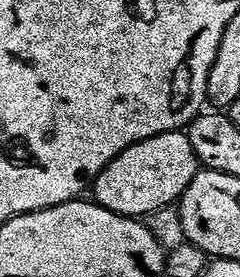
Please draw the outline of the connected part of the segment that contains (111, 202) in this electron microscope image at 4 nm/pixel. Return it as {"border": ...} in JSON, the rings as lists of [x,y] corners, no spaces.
{"border":[[[171,131],[150,137],[138,145],[130,145],[126,153],[114,157],[94,184],[95,202],[128,219],[143,220],[144,215],[164,211],[168,206],[179,204],[190,189],[190,181],[201,174],[200,159],[190,145],[190,137],[184,131]]]}

